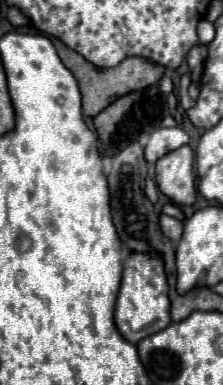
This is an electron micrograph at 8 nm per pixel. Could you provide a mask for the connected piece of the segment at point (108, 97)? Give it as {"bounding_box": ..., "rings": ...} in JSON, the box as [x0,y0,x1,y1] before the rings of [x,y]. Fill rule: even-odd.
{"bounding_box":[51,38,165,116],"rings":[[[51,38],[57,52],[59,52],[59,58],[63,60],[63,64],[71,70],[71,74],[77,78],[79,82],[79,90],[81,90],[81,96],[83,96],[83,112],[87,116],[97,116],[103,108],[107,108],[115,98],[121,98],[129,92],[135,92],[135,90],[145,90],[153,84],[157,84],[163,74],[165,74],[165,68],[161,64],[155,64],[151,60],[145,60],[145,58],[137,58],[137,56],[131,56],[131,58],[125,58],[119,66],[115,68],[109,68],[109,70],[99,70],[95,68],[91,62],[87,62],[83,56],[79,56],[77,52],[73,52],[71,48],[67,48],[61,40],[57,38]]]}

